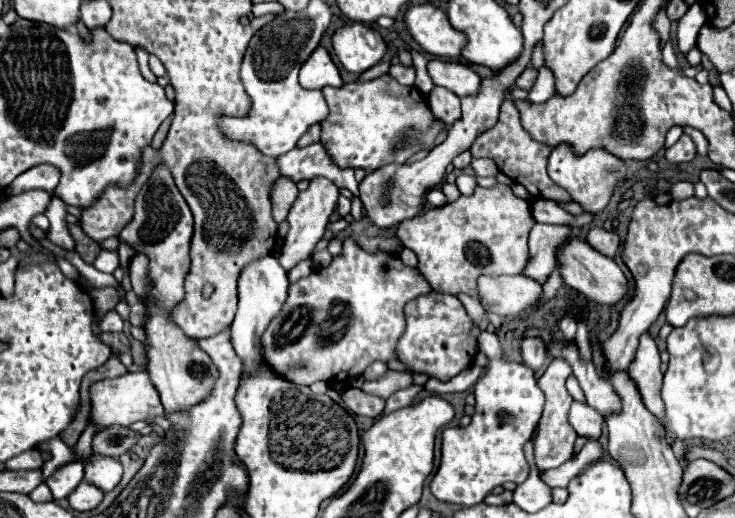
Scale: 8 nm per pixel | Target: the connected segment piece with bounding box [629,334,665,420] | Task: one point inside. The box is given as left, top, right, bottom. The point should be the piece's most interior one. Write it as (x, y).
(645, 371)

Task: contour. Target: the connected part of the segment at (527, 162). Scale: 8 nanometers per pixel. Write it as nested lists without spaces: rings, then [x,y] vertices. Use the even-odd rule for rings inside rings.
[[[503,102],[501,104],[501,114],[497,124],[483,132],[473,146],[469,148],[473,158],[491,158],[495,160],[495,164],[499,166],[499,170],[503,174],[507,174],[513,182],[523,184],[533,196],[541,196],[541,198],[551,198],[555,202],[571,202],[571,196],[559,188],[549,176],[547,176],[547,148],[545,144],[533,142],[529,138],[529,134],[525,130],[521,130],[521,122],[519,122],[519,112],[515,108],[513,102]]]

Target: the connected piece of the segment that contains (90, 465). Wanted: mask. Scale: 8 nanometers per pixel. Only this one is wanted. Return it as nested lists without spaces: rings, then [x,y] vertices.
[[[95,458],[85,464],[85,482],[101,488],[105,494],[119,484],[121,474],[123,468],[115,458]]]

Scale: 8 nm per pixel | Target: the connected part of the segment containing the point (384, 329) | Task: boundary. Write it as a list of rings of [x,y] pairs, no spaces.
[[[345,238],[341,254],[333,256],[329,266],[313,270],[307,278],[301,278],[289,286],[289,296],[281,312],[275,316],[261,338],[263,356],[277,372],[281,372],[295,384],[309,386],[317,380],[327,380],[331,384],[347,382],[355,376],[361,376],[365,368],[375,360],[397,360],[395,346],[405,332],[403,306],[409,300],[415,300],[417,296],[425,296],[429,292],[431,286],[421,276],[421,272],[403,264],[397,254],[387,250],[369,252],[361,248],[353,238]]]

